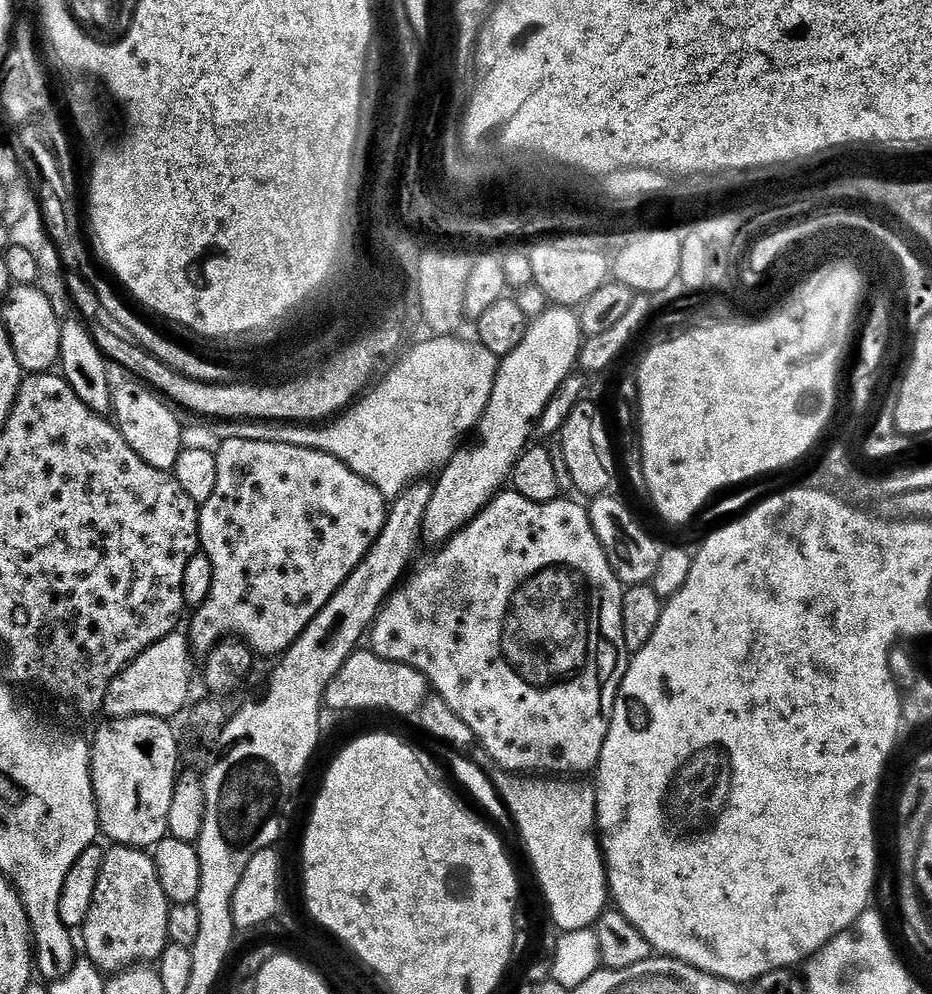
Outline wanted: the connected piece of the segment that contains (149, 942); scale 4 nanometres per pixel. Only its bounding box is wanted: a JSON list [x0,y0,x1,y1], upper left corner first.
[82,844,170,974]

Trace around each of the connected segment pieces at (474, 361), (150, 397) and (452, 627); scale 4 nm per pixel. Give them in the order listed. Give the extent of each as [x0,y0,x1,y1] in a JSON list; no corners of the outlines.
[[247,334,500,498],[112,382,186,472],[370,490,630,774]]

